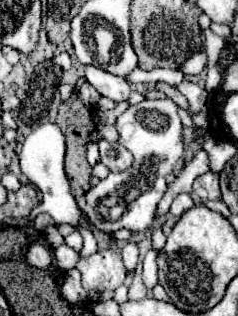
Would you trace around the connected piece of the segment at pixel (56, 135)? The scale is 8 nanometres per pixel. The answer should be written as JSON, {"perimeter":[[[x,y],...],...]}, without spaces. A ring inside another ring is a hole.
{"perimeter":[[[45,123],[25,137],[21,153],[19,153],[21,171],[23,171],[23,175],[29,177],[29,181],[43,195],[41,202],[31,210],[30,218],[34,220],[40,213],[49,213],[53,217],[55,225],[65,225],[67,223],[71,227],[79,227],[81,211],[75,203],[75,197],[71,195],[69,179],[67,179],[65,169],[63,169],[63,157],[65,157],[65,137],[55,123]]]}

